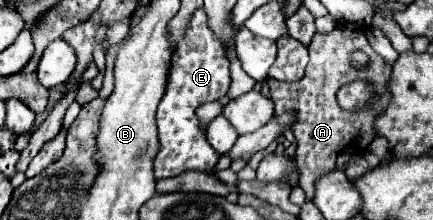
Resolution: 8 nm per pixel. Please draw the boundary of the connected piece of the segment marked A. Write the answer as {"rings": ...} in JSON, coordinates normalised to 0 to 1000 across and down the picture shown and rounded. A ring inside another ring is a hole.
{"rings":[[[799,100],[781,109],[758,155],[725,155],[716,209],[716,282],[707,300],[707,336],[688,373],[642,373],[619,355],[614,382],[624,391],[624,445],[637,482],[637,527],[656,509],[684,509],[684,564],[674,564],[674,600],[684,618],[688,673],[684,673],[684,736],[693,755],[693,855],[702,864],[711,918],[725,909],[725,836],[739,800],[771,782],[771,773],[799,773],[799,745],[818,727],[836,682],[845,682],[859,636],[868,627],[864,555],[878,527],[878,500],[864,509],[794,509],[776,464],[776,409],[822,355],[855,364],[868,382],[873,418],[901,427],[896,373],[905,336],[905,300],[891,291],[868,236],[859,236],[859,209],[850,200],[845,136],[831,118]],[[818,236],[841,236],[855,273],[841,309],[818,309],[808,282],[808,255]]]}

